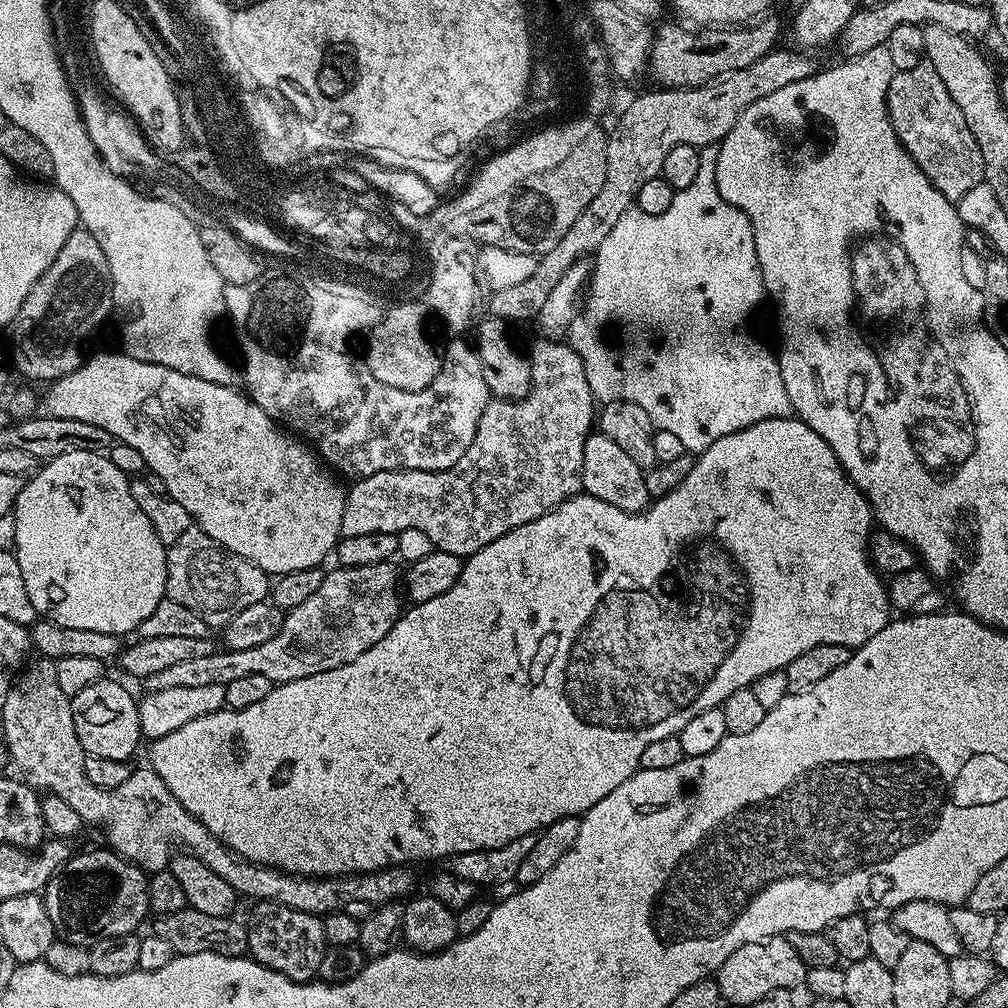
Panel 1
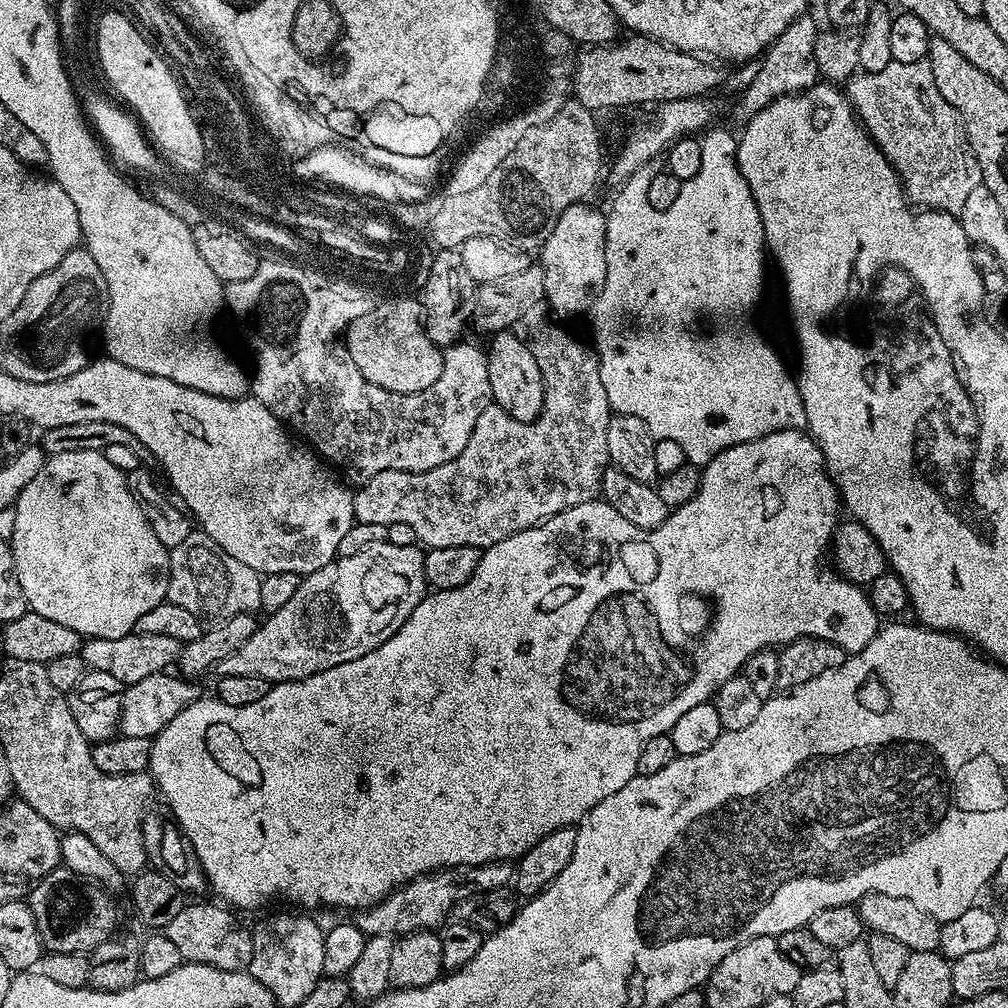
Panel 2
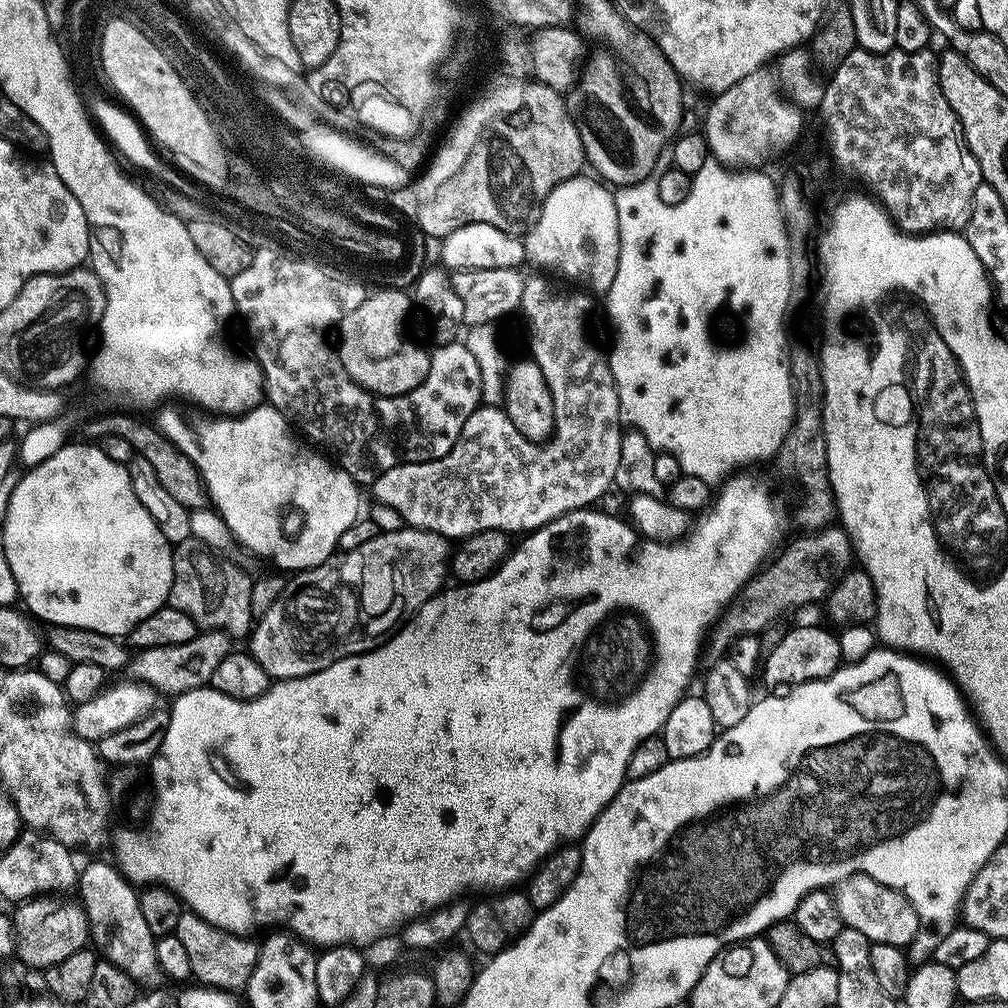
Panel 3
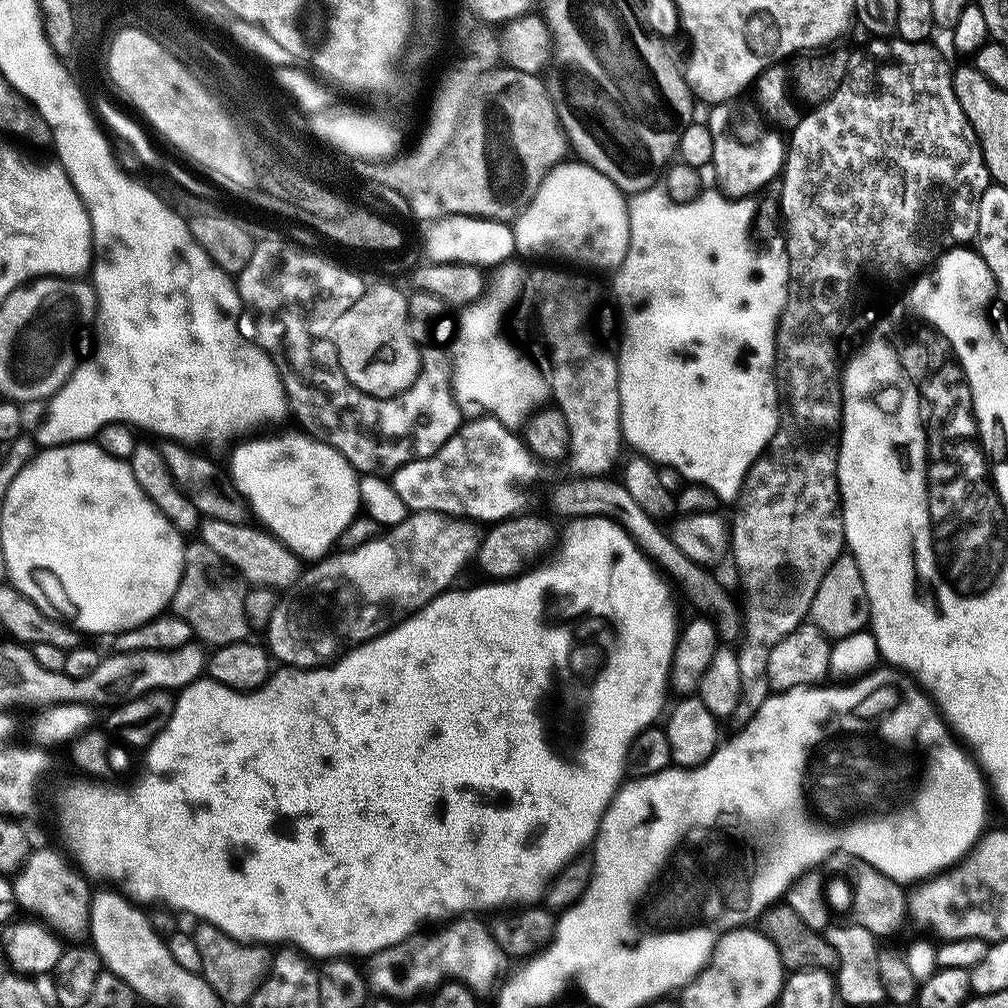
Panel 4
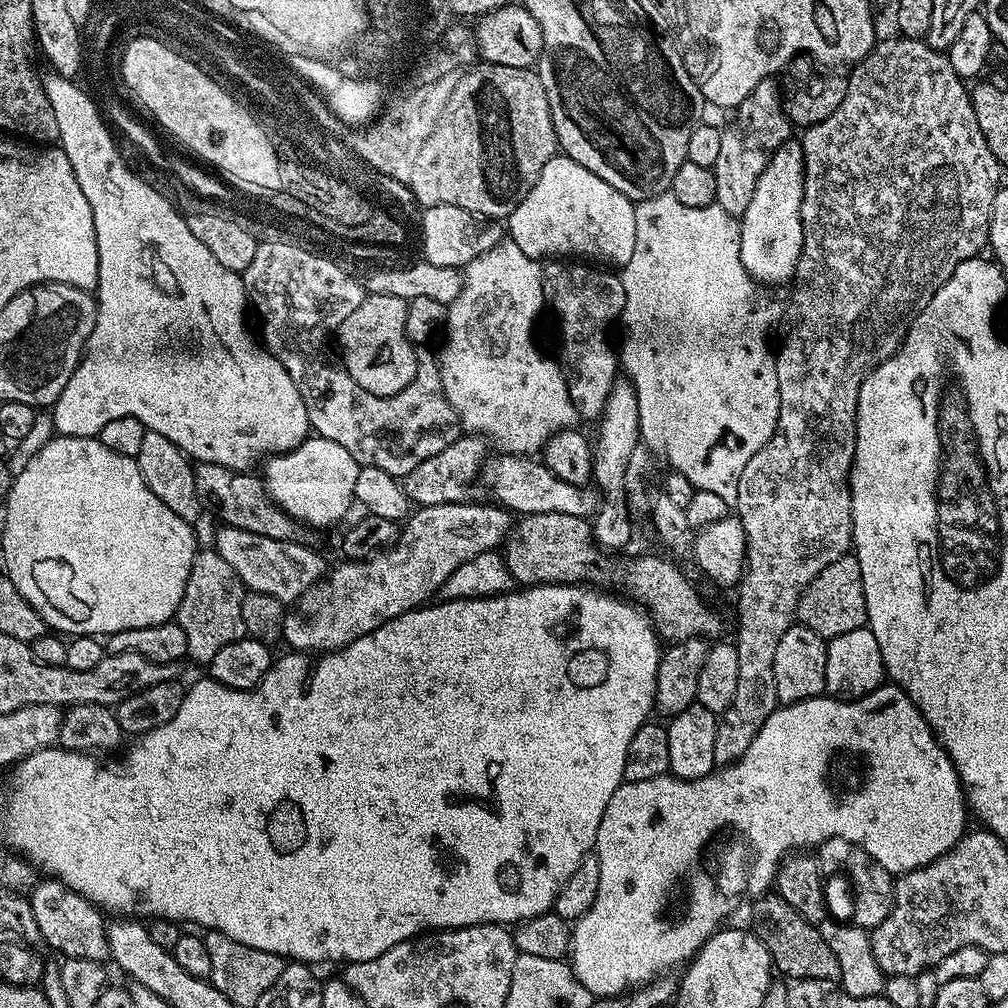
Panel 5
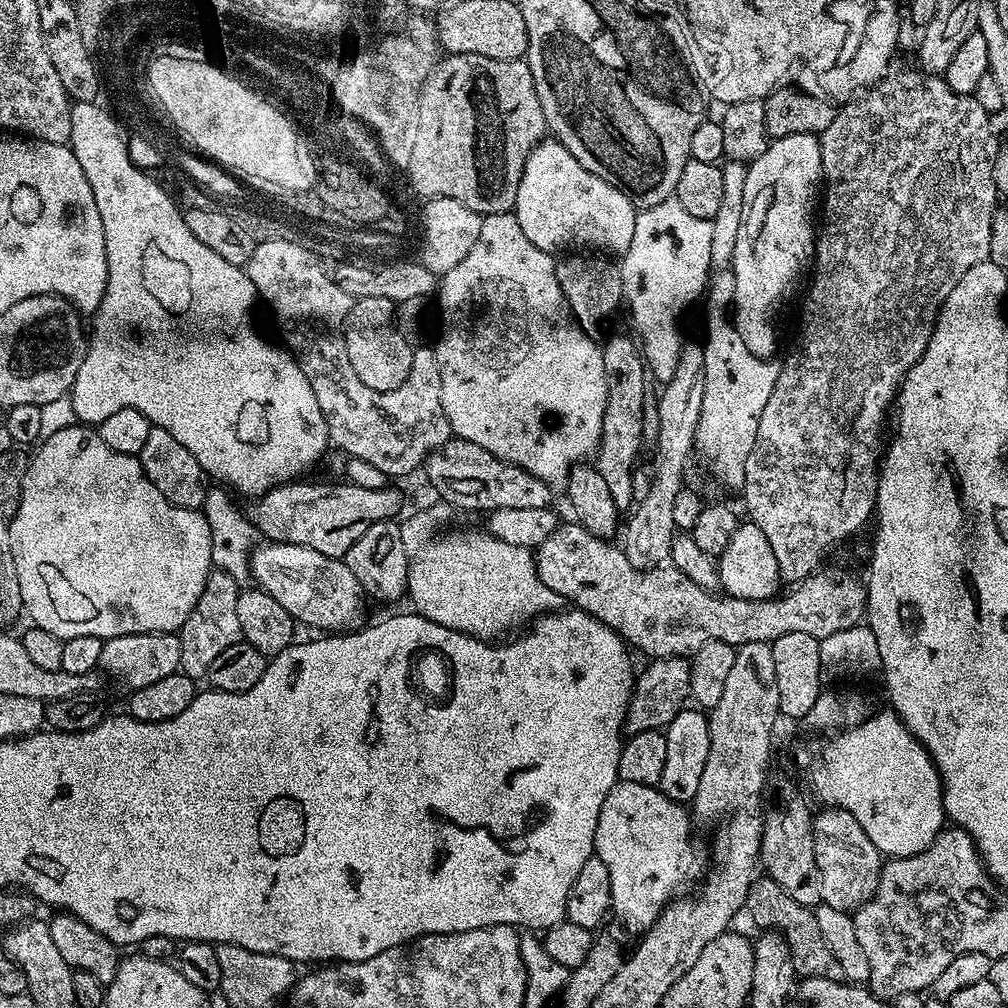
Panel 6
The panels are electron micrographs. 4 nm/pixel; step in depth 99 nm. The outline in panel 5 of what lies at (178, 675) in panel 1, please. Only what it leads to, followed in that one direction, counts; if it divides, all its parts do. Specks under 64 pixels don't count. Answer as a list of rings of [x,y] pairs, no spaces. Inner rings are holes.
[[[492,502],[476,503],[417,507],[403,521],[395,544],[362,560],[345,559],[344,564],[338,565],[333,572],[331,569],[314,586],[307,588],[285,611],[283,643],[288,643],[289,649],[305,654],[327,654],[343,650],[347,644],[378,630],[386,622],[411,612],[413,608],[427,605],[435,597],[432,595],[443,589],[450,574],[454,574],[458,566],[470,562],[478,554],[499,549],[514,527],[513,513],[507,508]]]

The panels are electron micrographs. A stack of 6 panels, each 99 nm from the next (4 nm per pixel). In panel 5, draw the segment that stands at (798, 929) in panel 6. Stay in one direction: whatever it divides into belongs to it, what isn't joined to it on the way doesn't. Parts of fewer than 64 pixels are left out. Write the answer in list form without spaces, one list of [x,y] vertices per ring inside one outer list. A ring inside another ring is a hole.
[[[779,894],[757,896],[751,901],[752,924],[750,930],[760,939],[762,946],[770,954],[775,971],[792,980],[818,980],[821,982],[839,981],[840,967],[838,958],[834,958],[834,950],[826,946],[826,938],[822,938],[819,927],[811,924],[790,902],[786,902]]]

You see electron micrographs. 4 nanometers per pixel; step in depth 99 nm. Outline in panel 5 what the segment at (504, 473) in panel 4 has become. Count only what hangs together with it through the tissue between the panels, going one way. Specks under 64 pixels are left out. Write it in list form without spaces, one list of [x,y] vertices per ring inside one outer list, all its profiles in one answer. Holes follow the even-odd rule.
[[[464,434],[446,450],[418,462],[410,474],[403,477],[402,487],[409,501],[416,506],[438,506],[439,504],[463,504],[471,501],[472,483],[477,483],[482,472],[482,465],[489,455],[489,445],[485,437],[479,434]]]

